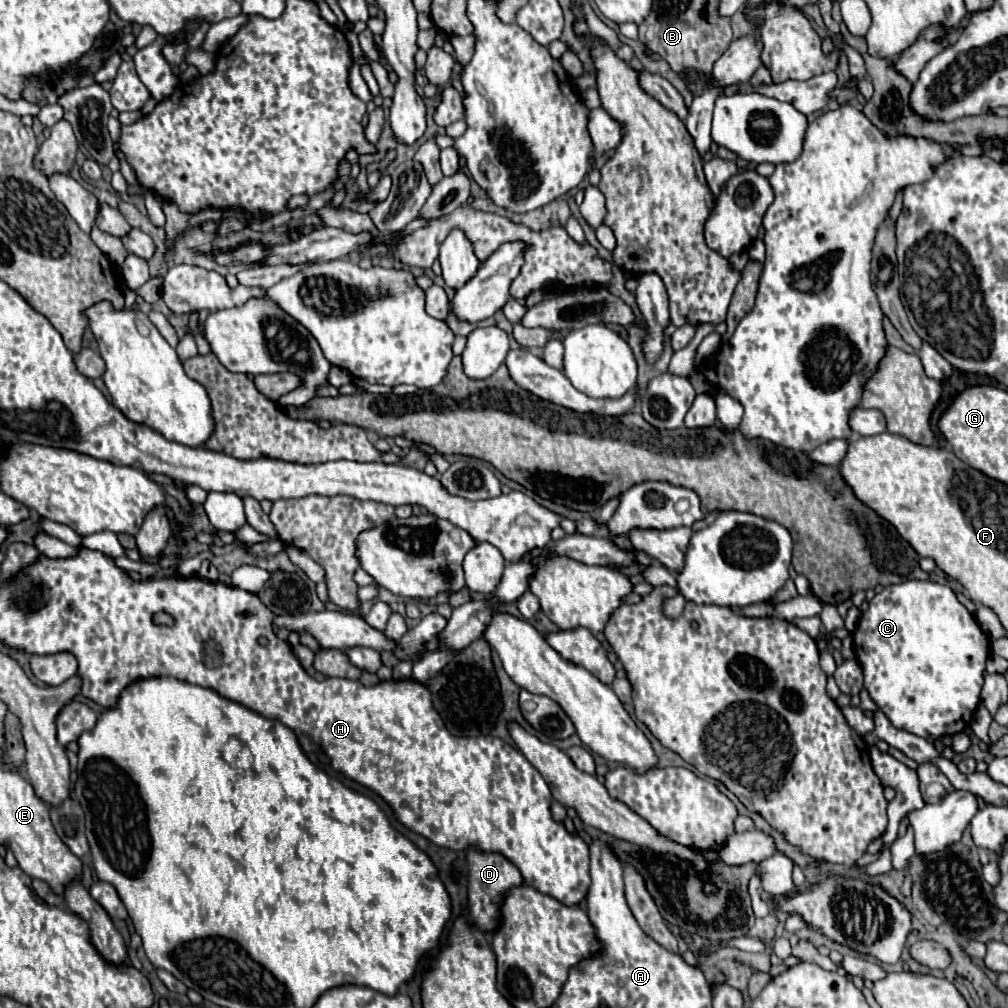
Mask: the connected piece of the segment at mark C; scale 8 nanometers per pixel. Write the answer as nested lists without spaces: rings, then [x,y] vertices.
[[[903,581],[903,583],[897,583],[897,585],[885,587],[881,593],[877,593],[869,601],[869,609],[861,615],[861,619],[857,623],[857,629],[853,633],[853,649],[855,649],[857,661],[859,661],[861,669],[863,669],[865,689],[867,689],[869,697],[877,703],[877,707],[889,717],[889,721],[897,729],[911,731],[911,733],[915,733],[915,735],[919,735],[923,739],[939,739],[939,737],[945,737],[945,735],[961,733],[965,727],[969,727],[969,723],[973,719],[973,711],[979,705],[979,693],[981,693],[981,687],[983,687],[983,673],[985,673],[987,657],[991,653],[991,643],[989,643],[989,637],[985,635],[985,631],[975,621],[975,617],[959,603],[959,599],[951,591],[951,587],[935,583],[935,581]]]

